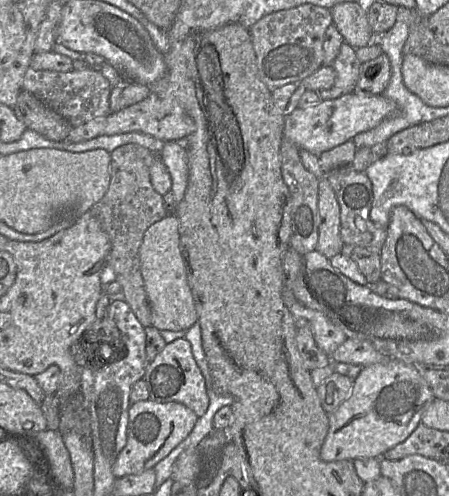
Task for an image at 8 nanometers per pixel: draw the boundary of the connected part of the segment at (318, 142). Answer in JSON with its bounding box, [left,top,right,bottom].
[283,92,395,155]

